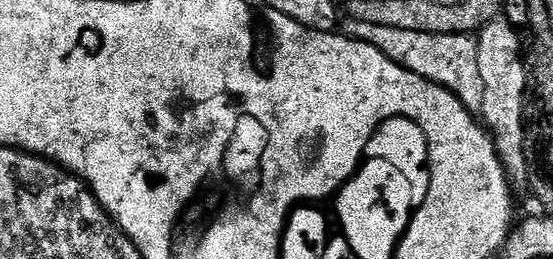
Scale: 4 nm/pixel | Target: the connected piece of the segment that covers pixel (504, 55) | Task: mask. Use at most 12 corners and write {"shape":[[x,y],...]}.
{"shape":[[498,18],[476,37],[483,106],[514,189],[529,183],[522,33]]}

